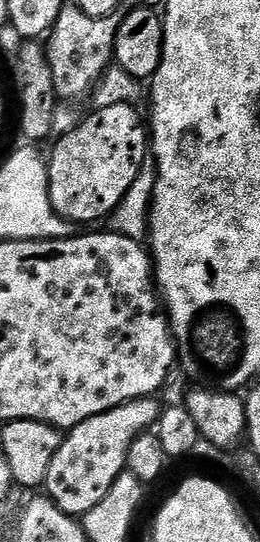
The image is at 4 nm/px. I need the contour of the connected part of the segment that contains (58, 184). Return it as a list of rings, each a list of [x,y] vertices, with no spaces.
[[[116,103],[112,107],[95,108],[86,118],[79,120],[74,128],[57,138],[54,150],[48,153],[46,174],[50,180],[52,207],[65,219],[78,227],[86,227],[89,221],[109,218],[115,207],[128,195],[142,164],[148,160],[148,125],[131,103]]]

